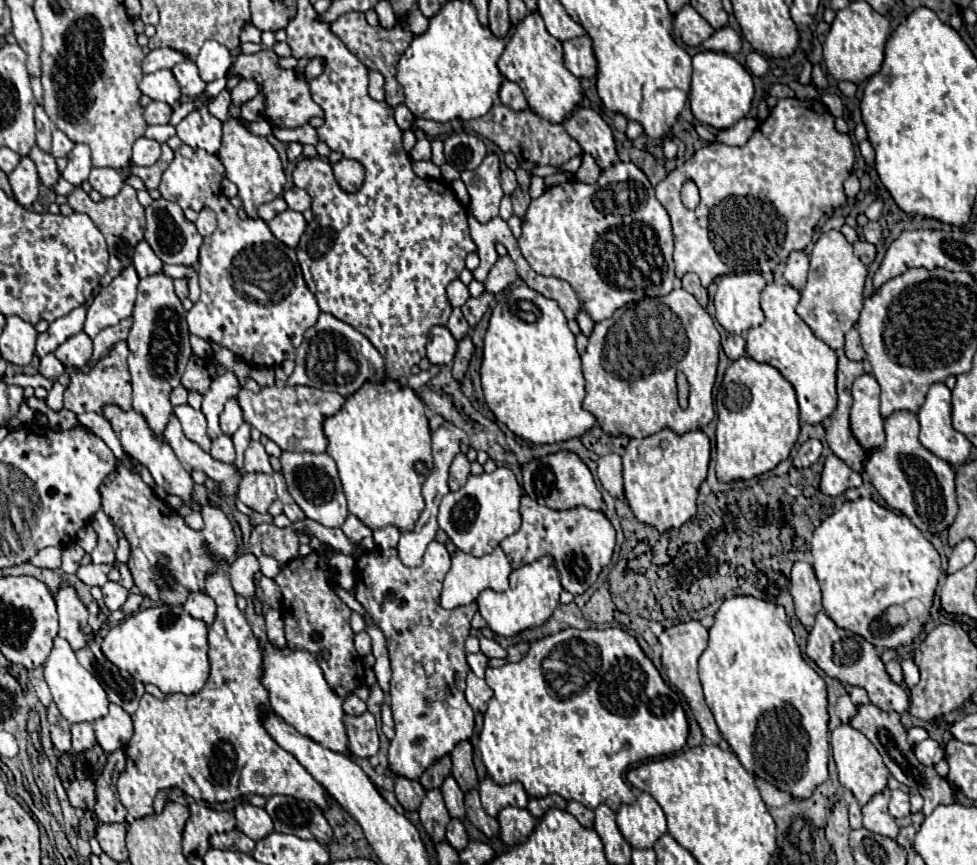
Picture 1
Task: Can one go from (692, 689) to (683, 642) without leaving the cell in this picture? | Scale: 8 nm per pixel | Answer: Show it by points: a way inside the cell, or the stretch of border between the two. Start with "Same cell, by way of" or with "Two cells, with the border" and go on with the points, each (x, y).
Same cell, by way of (683, 666)

